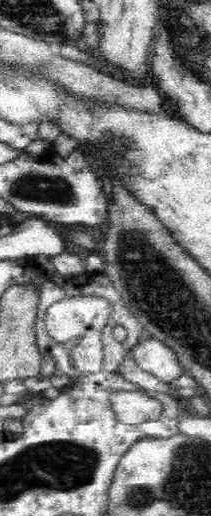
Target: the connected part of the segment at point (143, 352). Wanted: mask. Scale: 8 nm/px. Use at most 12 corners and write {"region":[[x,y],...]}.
{"region":[[145,335],[132,351],[162,382],[186,373],[173,349]]}

